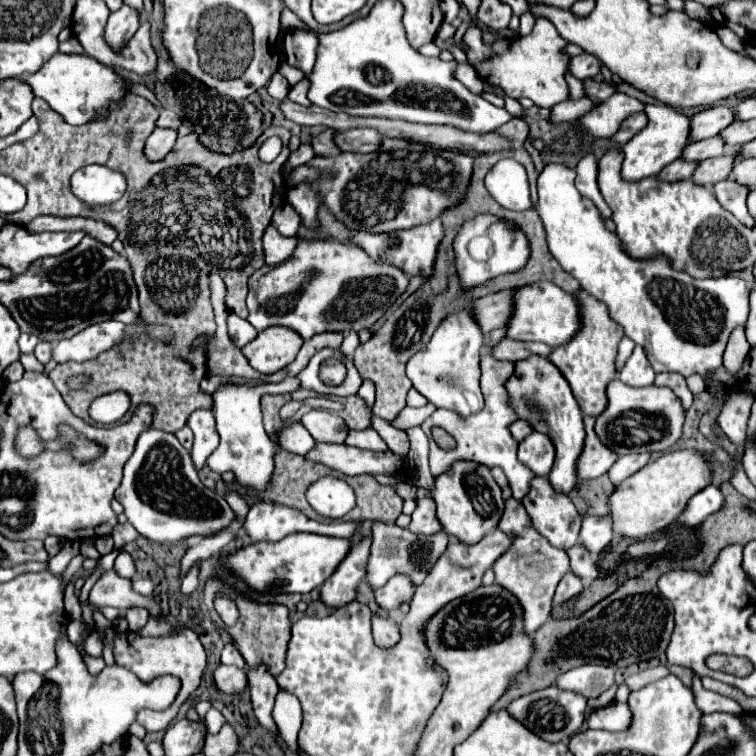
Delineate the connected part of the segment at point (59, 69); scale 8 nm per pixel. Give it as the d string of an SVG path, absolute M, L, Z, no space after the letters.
M56 54L40 72L34 72L32 76L22 76L24 82L28 82L34 90L34 96L44 98L52 110L56 110L68 124L88 124L100 116L108 116L112 104L124 102L124 96L128 94L128 80L116 74L112 68L100 64L98 60L92 60L84 54Z

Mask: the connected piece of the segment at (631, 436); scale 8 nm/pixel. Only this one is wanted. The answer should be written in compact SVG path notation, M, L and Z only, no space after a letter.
M612 380L608 384L608 408L596 418L596 434L600 440L612 448L618 456L624 454L654 454L668 452L682 436L686 420L686 410L682 402L668 386L646 386L632 388L622 384L620 380Z

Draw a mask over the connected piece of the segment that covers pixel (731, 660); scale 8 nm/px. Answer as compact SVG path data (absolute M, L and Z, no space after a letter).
M710 656L708 658L708 666L712 670L720 670L726 674L734 674L734 676L748 676L752 672L752 664L746 658L736 658L736 656Z

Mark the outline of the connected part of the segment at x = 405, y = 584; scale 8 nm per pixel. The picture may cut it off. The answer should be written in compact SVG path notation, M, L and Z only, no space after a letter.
M396 574L382 588L376 590L376 602L384 610L396 610L400 604L412 600L414 590L416 590L416 586L412 584L412 580L408 576Z

